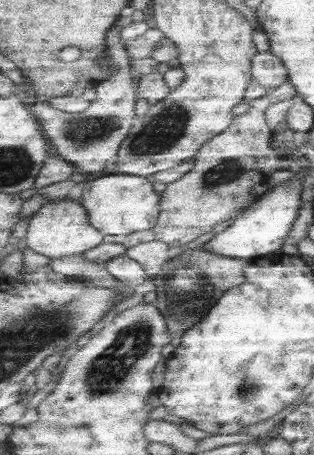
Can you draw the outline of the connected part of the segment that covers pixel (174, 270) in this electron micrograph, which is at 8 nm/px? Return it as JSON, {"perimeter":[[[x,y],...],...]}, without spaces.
{"perimeter":[[[202,246],[170,258],[154,275],[153,283],[157,294],[155,304],[168,323],[168,331],[172,334],[175,349],[190,328],[203,322],[225,292],[245,282],[244,270],[248,265],[246,262],[247,260],[235,260],[228,256],[213,254]]]}

